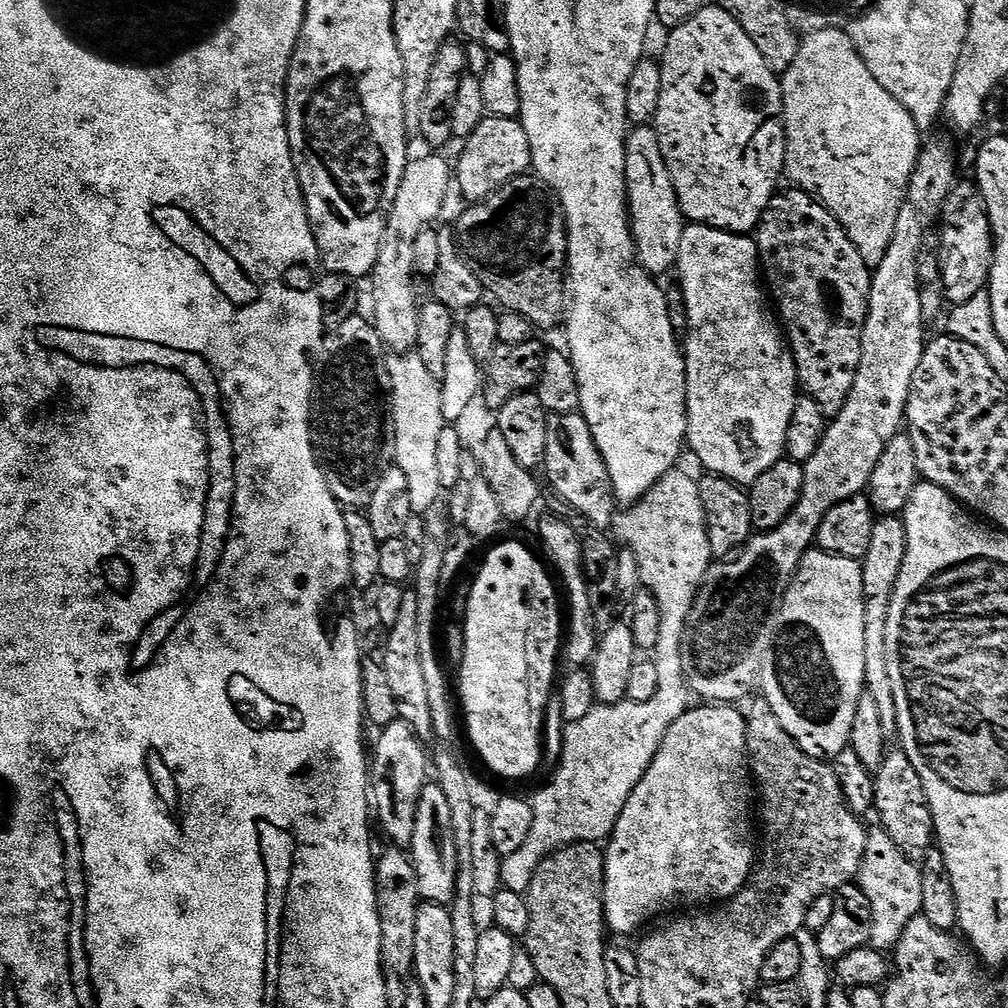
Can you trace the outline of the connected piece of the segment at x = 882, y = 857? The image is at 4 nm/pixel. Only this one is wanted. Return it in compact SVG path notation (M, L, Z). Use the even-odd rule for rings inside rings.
M882 826L875 827L868 831L867 854L864 855L863 866L860 868L858 886L871 901L873 917L876 919L872 924L871 947L886 952L895 949L906 926L923 911L924 873Z

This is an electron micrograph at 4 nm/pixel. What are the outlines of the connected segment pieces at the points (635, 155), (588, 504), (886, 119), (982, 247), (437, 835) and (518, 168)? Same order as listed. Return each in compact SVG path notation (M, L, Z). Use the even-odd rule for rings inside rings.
M636 126L628 133L626 146L626 186L628 214L632 225L632 241L636 243L636 258L649 274L672 272L682 246L686 217L674 190L672 175L662 154L660 136L655 127Z
M579 411L549 415L548 429L546 430L546 454L542 465L543 471L548 471L548 480L552 483L552 488L556 491L555 495L559 499L565 500L574 511L580 513L585 521L589 520L590 523L604 528L611 522L616 508L618 509L618 501L616 491L612 489L610 470L600 451L593 450L593 448L592 431Z
M819 27L812 31L801 39L794 62L782 74L784 136L788 140L784 172L799 191L810 193L831 210L865 262L875 266L882 262L892 241L898 210L920 156L921 129L903 105L875 80L847 31Z
M970 198L957 202L949 202L944 207L942 217L942 229L940 234L940 246L938 248L938 268L942 278L942 284L946 290L946 296L951 305L962 304L972 299L975 294L987 287L989 270L992 269L993 254L995 252L995 240L992 237L992 224L989 222L983 203Z
M428 782L421 792L410 855L412 864L416 867L416 885L421 901L451 905L459 876L458 846L455 842L454 819L449 799L440 783Z
M491 114L485 115L484 119L481 120L480 125L478 125L478 127L473 130L473 132L469 134L468 137L466 137L466 139L463 141L463 144L464 149L462 149L460 152L460 165L458 163L455 165L454 176L458 181L458 188L460 184L461 194L464 195L466 199L468 199L468 202L479 202L486 199L487 196L491 196L492 193L497 192L500 188L511 185L513 181L515 181L512 180L515 178L515 176L520 176L524 171L529 171L529 169L532 168L532 147L530 146L530 138L528 137L528 134L524 129L523 124L520 123L519 119L510 116L494 116Z

